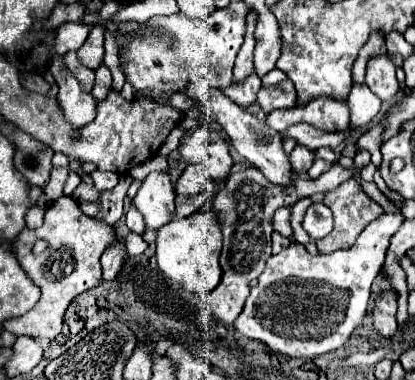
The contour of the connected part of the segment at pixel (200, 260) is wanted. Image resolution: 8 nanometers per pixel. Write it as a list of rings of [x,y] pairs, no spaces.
[[[203,205],[187,219],[173,219],[157,233],[157,263],[159,269],[179,283],[189,293],[211,293],[221,283],[221,229],[211,205]]]

